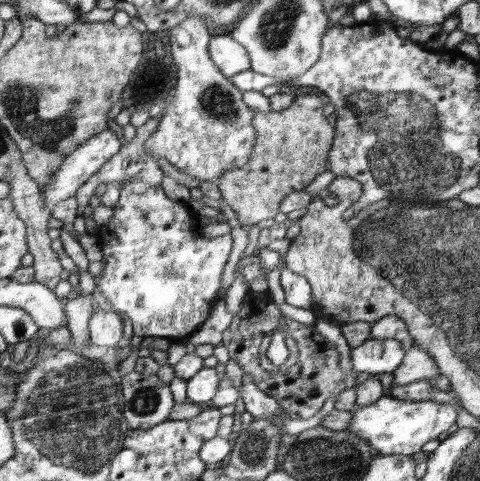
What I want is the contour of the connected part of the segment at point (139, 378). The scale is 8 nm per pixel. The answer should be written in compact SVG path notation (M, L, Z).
M150 356L138 357L135 365L133 372L121 372L124 399L123 415L130 429L148 430L168 420L170 412L172 412L172 407L176 402L173 399L170 386L166 385L166 383L162 383L162 380L157 376L161 364L158 364L158 362Z

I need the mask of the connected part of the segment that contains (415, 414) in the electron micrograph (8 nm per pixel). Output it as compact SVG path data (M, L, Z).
M384 395L368 406L358 406L353 410L353 417L347 430L362 437L362 440L377 450L379 454L413 456L422 451L422 447L430 440L436 440L442 432L446 432L456 422L454 406L440 401L405 401L396 397Z

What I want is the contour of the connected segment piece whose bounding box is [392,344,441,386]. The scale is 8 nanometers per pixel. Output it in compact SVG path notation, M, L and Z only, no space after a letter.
M414 344L410 350L407 350L403 358L403 363L392 374L394 381L392 386L404 386L412 382L428 381L440 376L436 361L420 345Z

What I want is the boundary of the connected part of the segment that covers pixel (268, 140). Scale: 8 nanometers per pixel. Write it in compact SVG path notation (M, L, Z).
M316 93L297 95L294 102L280 112L255 112L253 125L257 128L257 142L251 160L240 168L225 170L216 181L223 199L236 213L236 218L244 226L260 225L278 214L280 202L295 190L304 190L318 174L329 168L328 152L335 140L335 127L324 116L324 104Z

